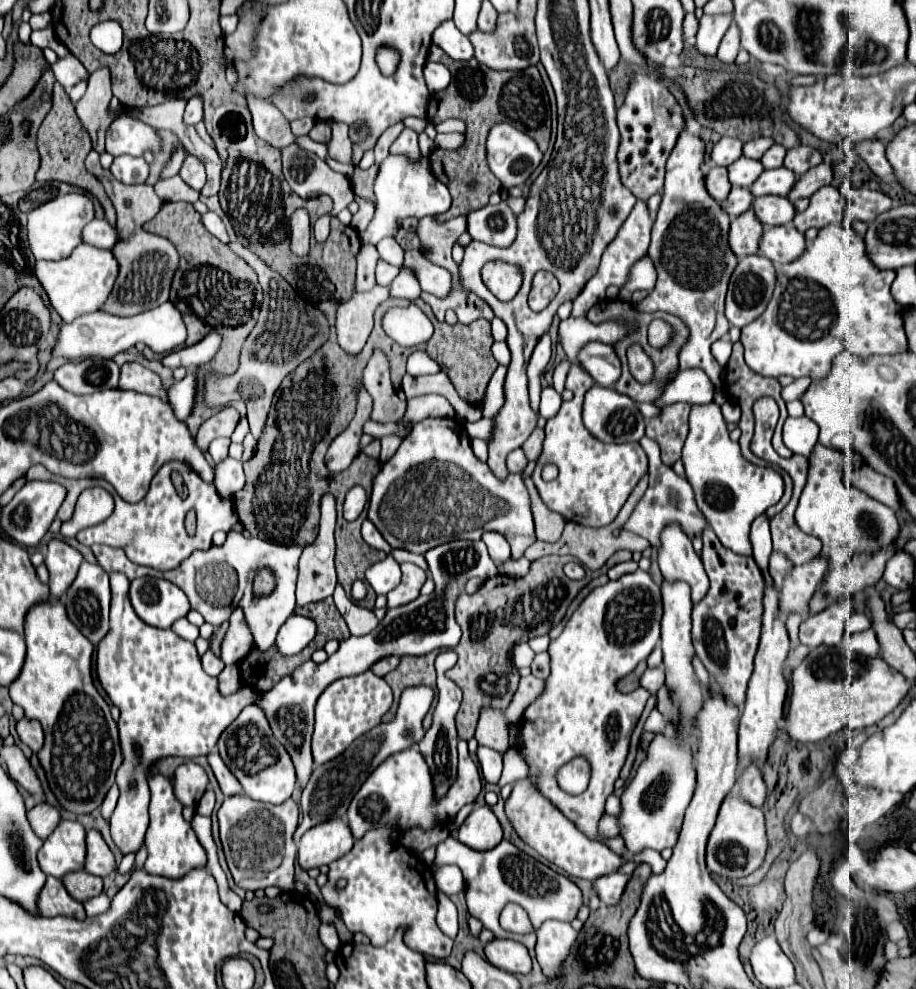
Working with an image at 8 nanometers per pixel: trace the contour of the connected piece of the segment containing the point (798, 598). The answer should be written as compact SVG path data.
M814 556L802 566L794 566L782 580L780 590L780 606L782 606L782 618L790 610L800 612L808 616L808 602L816 590L816 586L822 582L824 572L828 570L830 562L826 556Z

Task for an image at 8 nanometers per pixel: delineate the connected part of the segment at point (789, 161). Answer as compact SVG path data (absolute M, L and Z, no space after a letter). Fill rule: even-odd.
M808 146L790 148L790 150L786 150L786 156L784 156L784 168L792 170L798 176L802 176L808 168L818 166L820 162L822 162L820 152L814 148L808 148Z

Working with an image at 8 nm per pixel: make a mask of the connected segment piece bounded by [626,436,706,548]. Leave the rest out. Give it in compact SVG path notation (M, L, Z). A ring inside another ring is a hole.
M644 436L640 440L640 446L644 448L648 460L650 460L650 470L648 470L648 488L646 494L640 498L640 502L636 504L630 520L628 520L628 530L640 534L642 538L646 538L654 548L658 548L658 534L662 532L662 526L668 526L670 522L682 522L682 528L686 528L686 534L696 536L702 534L702 528L706 526L706 520L702 518L702 512L696 506L694 500L694 492L692 486L688 484L686 478L678 476L670 466L662 464L660 460L660 450L658 444L654 440L650 440L648 436ZM672 498L676 498L678 502L674 504Z

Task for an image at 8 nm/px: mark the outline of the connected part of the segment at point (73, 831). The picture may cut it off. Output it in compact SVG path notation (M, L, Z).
M62 820L38 850L38 864L44 874L62 878L68 872L82 870L86 858L84 826L76 820Z

